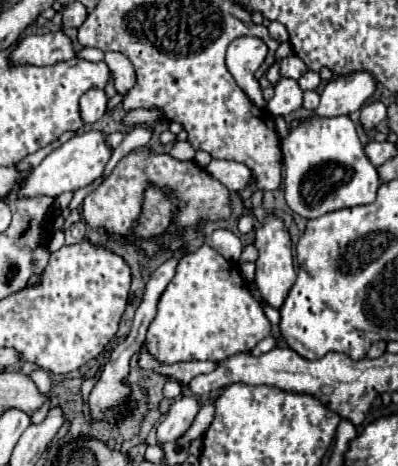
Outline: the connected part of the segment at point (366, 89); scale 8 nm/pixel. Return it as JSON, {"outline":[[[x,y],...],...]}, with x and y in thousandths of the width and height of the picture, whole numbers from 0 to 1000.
{"outline":[[[922,150],[847,163],[817,180],[807,197],[807,223],[791,236],[796,249],[857,249],[882,245],[912,227],[912,219],[942,197],[947,172]]]}

